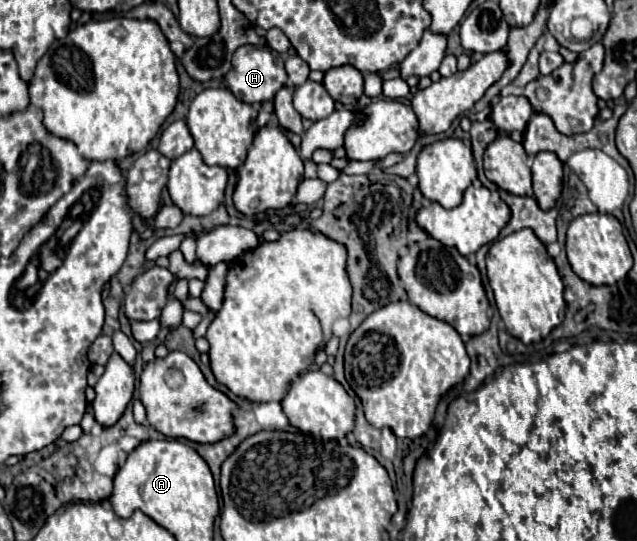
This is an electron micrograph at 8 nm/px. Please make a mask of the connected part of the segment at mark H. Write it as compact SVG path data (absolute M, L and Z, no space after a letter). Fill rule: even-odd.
M243 45L233 55L233 67L225 75L225 85L245 103L263 103L275 97L275 93L287 83L287 73L283 67L283 55L257 45Z

